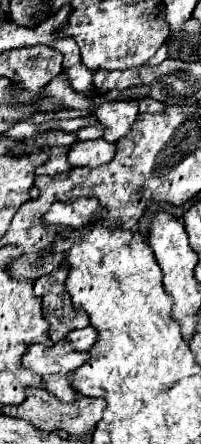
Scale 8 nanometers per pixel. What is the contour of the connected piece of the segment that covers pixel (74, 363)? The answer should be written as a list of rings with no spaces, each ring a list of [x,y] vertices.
[[[65,338],[53,348],[33,344],[23,356],[23,364],[29,370],[41,374],[45,378],[47,392],[57,396],[61,402],[69,402],[73,396],[77,396],[77,390],[73,388],[67,374],[77,370],[85,360],[89,360],[89,352],[73,350]]]

